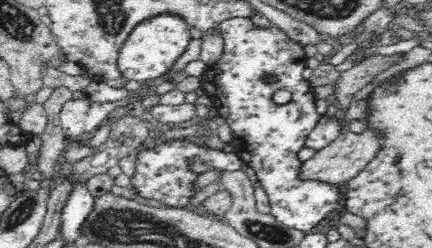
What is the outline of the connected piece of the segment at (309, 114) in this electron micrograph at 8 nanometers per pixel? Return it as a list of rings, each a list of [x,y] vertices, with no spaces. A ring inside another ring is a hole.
[[[230,17],[220,24],[221,34],[224,37],[224,52],[222,60],[216,64],[210,64],[201,77],[201,91],[207,94],[214,102],[220,117],[228,123],[232,129],[234,148],[233,153],[254,169],[260,187],[264,189],[269,197],[271,206],[270,214],[280,224],[299,231],[312,230],[322,220],[326,220],[330,214],[340,210],[342,202],[342,190],[339,184],[311,178],[302,178],[304,161],[298,160],[298,152],[305,148],[308,136],[313,132],[321,115],[316,111],[316,98],[314,88],[308,79],[302,76],[304,68],[307,67],[307,57],[304,47],[290,40],[279,28],[271,25],[270,28],[258,28],[251,19]],[[266,73],[278,75],[276,84],[264,84],[262,77]],[[278,90],[289,90],[291,100],[287,104],[276,104],[272,99],[274,92]]]

